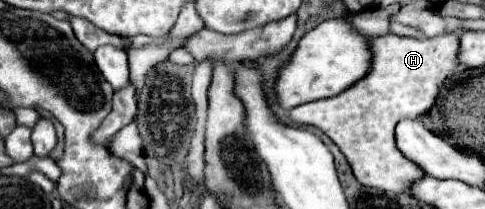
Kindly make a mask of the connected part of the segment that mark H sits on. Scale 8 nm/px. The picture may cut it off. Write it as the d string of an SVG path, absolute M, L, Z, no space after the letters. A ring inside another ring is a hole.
M457 33L451 35L439 35L431 39L415 39L415 37L399 37L399 35L383 35L383 37L373 37L371 39L371 69L369 73L353 83L345 93L339 93L337 97L331 99L321 99L321 101L311 101L305 105L299 105L297 109L291 109L289 117L295 125L309 125L321 129L347 157L351 171L361 185L383 189L383 191L393 191L393 193L409 193L409 185L423 177L425 173L405 159L399 149L395 147L395 125L403 117L417 119L423 113L427 113L443 85L443 81L459 67L457 63Z

